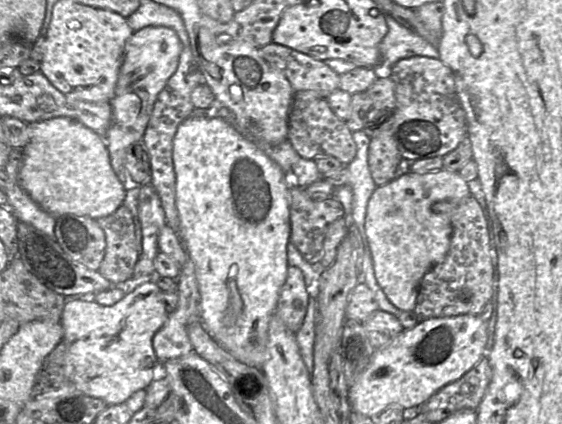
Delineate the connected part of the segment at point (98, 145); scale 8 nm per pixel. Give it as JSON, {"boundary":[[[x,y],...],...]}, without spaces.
{"boundary":[[[69,117],[27,124],[29,140],[22,149],[18,183],[45,212],[55,219],[66,214],[99,219],[123,204],[126,189],[111,167],[102,136]]]}

